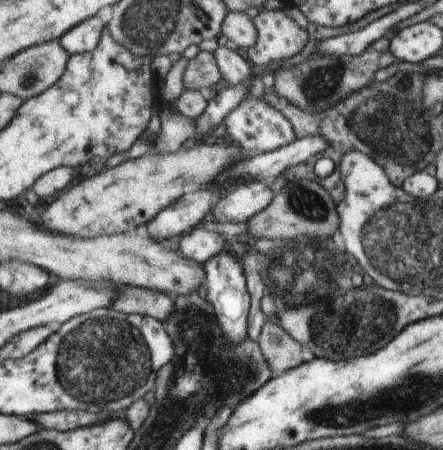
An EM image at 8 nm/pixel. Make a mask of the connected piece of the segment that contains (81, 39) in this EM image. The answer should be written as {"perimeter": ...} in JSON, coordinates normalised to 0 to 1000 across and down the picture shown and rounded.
{"perimeter":[[[210,36],[190,47],[187,53],[172,56],[160,71],[153,71],[131,91],[156,122],[203,118],[212,113],[217,100],[221,100],[230,60],[235,60],[230,42],[221,36]]]}

